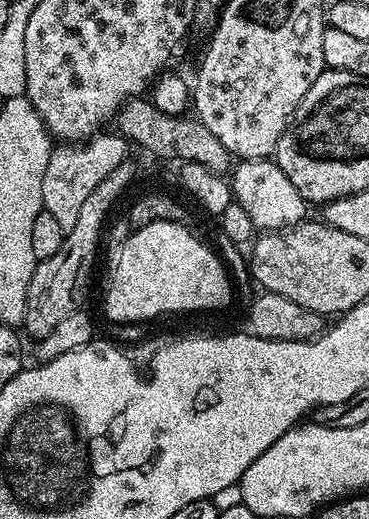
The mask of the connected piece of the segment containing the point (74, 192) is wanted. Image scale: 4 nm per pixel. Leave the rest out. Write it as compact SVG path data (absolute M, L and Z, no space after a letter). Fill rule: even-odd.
M102 131L84 143L58 144L50 152L47 171L43 175L43 209L51 212L64 231L75 227L75 215L79 207L83 207L83 199L87 199L115 167L126 164L125 148L124 137L113 131Z

